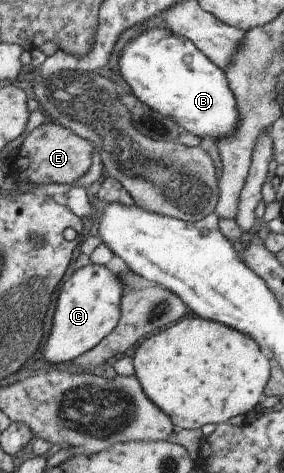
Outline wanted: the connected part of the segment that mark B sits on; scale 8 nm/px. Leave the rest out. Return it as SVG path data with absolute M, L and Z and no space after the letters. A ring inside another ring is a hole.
M170 27L145 29L134 39L126 42L118 58L119 74L131 87L133 94L140 102L172 118L178 126L199 136L200 139L210 136L215 138L216 142L222 138L232 138L240 128L242 116L238 112L238 101L230 88L230 81L226 78L224 69L214 64L214 61L210 60L210 57L206 56L206 53L202 52L192 40L178 36Z

